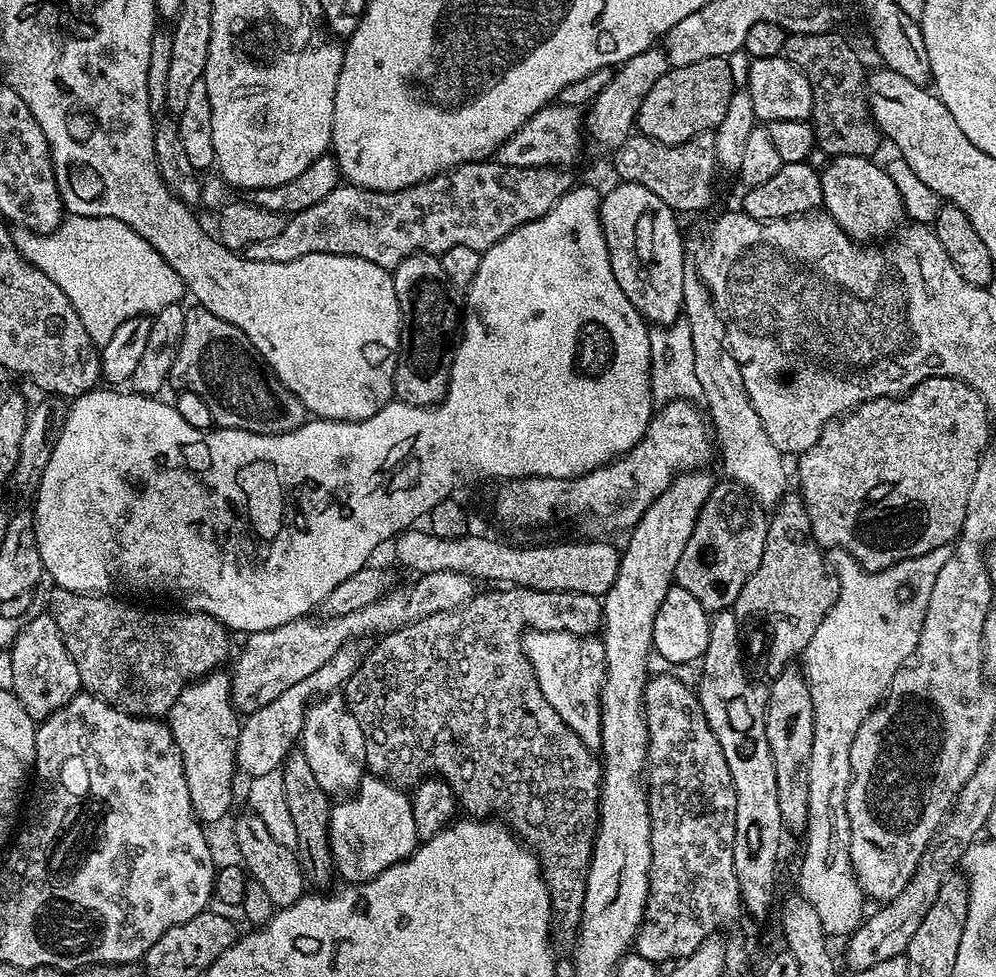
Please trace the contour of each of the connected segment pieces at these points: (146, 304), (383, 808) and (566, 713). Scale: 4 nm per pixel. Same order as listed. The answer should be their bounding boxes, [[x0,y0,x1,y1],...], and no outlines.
[[12,215,186,346],[328,775,418,884],[522,630,606,749]]

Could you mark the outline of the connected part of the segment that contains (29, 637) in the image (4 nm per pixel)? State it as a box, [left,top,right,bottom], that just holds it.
[11,614,82,720]

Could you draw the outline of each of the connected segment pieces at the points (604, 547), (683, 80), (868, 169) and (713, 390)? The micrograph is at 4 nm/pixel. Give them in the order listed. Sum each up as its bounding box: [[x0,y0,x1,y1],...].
[[392,529,621,598],[636,57,734,144],[820,156,906,246],[682,259,790,510]]

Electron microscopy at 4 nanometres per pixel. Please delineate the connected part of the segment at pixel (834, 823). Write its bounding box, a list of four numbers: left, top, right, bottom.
[798,544,952,908]

